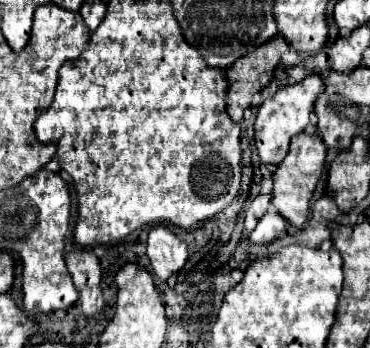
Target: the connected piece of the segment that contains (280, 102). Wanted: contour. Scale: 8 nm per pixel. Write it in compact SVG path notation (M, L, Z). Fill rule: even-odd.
M306 76L302 82L284 86L272 98L264 100L264 104L258 108L258 118L254 124L254 128L256 128L256 150L258 150L262 164L274 164L276 166L286 158L292 136L296 136L298 132L302 132L308 126L314 102L316 102L320 92L322 92L322 78L320 76Z

